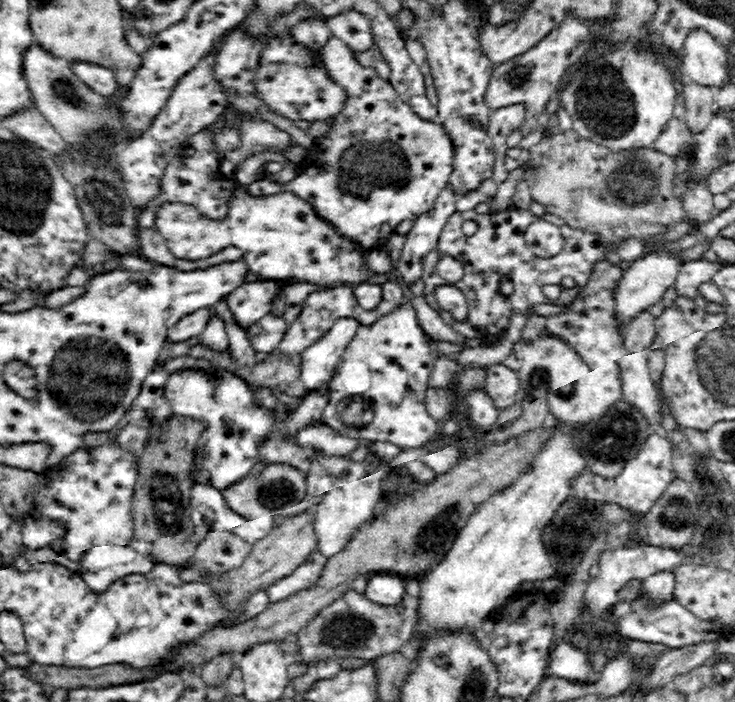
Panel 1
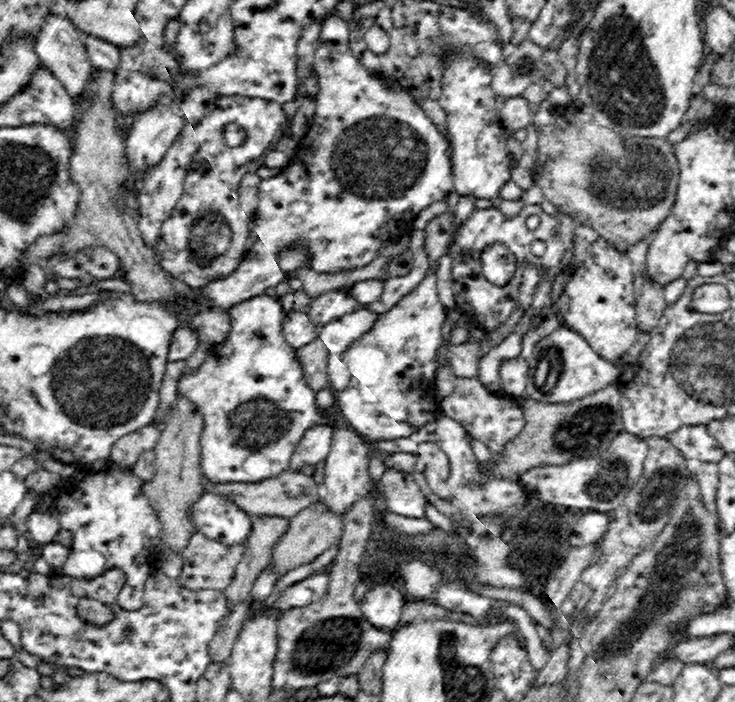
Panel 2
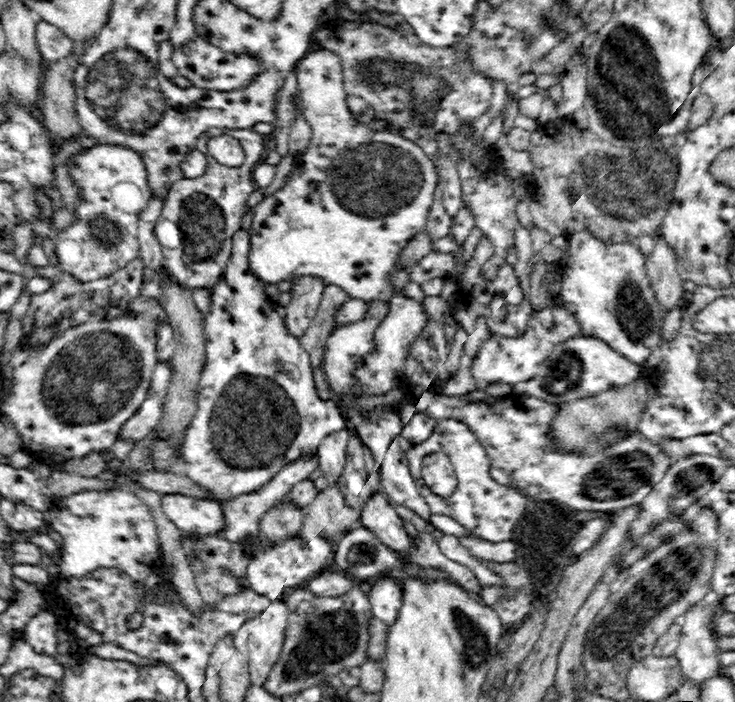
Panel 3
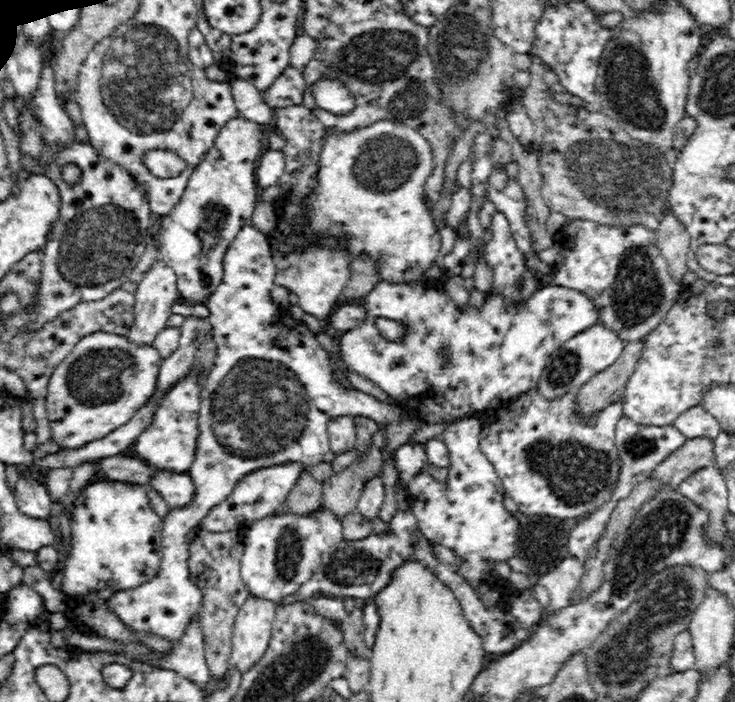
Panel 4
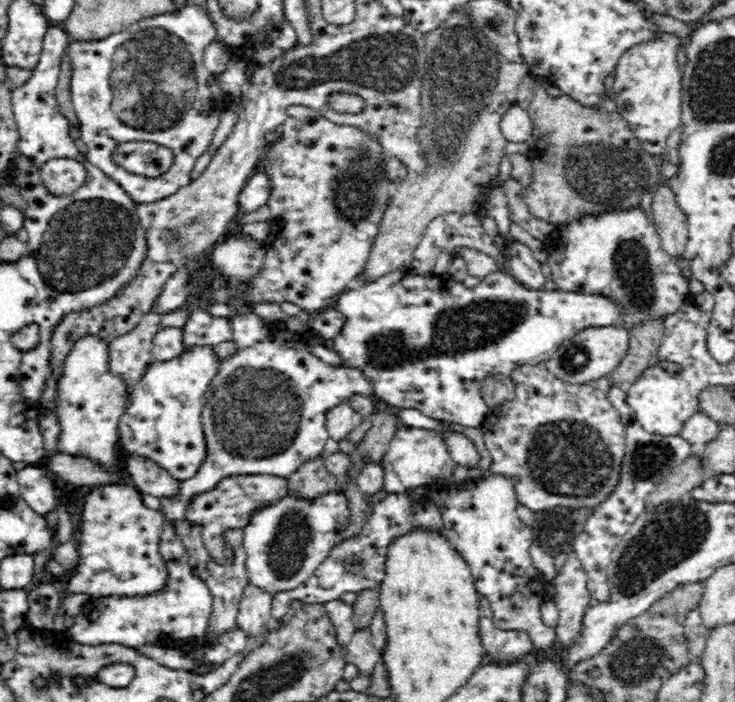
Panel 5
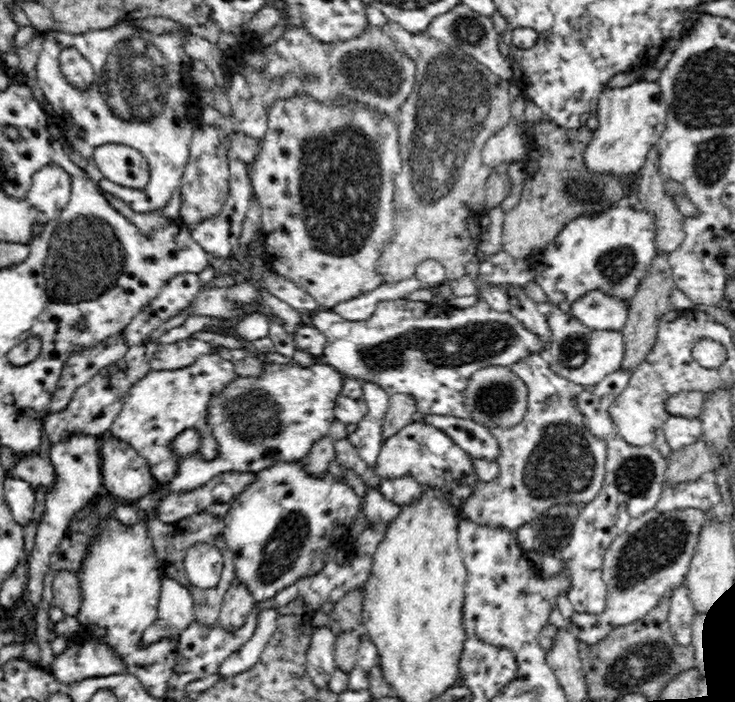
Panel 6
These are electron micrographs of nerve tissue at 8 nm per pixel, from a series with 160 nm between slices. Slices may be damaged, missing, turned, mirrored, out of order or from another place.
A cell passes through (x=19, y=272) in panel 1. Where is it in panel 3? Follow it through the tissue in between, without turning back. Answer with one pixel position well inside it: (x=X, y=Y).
(x=2, y=168)

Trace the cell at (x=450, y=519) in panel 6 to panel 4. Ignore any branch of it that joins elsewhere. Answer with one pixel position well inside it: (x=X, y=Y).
(x=424, y=658)

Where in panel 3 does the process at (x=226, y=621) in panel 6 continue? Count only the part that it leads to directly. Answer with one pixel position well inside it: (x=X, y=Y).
(x=267, y=630)

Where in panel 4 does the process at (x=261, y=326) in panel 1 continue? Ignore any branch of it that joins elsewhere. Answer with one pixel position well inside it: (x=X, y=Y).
(x=317, y=276)

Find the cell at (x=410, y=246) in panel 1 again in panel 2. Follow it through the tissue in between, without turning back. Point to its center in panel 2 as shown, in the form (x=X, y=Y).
(x=388, y=376)

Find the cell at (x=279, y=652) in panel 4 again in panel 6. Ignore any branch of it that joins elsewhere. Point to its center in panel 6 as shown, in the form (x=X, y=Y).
(x=279, y=680)

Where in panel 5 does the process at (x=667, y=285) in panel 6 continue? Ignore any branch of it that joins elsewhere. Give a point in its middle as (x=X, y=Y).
(x=646, y=337)

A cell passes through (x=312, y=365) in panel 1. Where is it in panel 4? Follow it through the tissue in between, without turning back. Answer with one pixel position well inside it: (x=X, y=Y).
(x=490, y=354)

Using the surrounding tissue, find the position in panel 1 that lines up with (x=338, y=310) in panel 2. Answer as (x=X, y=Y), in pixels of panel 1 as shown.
(x=331, y=317)

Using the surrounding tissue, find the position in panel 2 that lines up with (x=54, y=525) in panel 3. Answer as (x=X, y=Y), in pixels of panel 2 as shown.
(x=62, y=529)

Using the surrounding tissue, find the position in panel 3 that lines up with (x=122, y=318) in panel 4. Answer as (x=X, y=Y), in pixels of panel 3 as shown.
(x=121, y=313)

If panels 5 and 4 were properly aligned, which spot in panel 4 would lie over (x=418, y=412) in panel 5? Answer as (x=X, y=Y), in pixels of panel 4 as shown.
(x=420, y=424)

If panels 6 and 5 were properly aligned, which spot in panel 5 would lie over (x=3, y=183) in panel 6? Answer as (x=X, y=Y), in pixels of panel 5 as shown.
(x=9, y=180)

